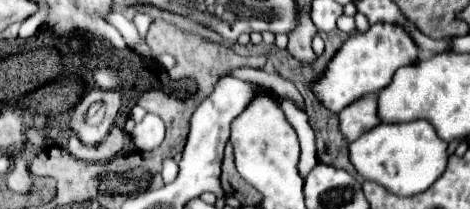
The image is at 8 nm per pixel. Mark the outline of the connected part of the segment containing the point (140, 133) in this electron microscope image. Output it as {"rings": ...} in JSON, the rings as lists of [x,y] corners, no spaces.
{"rings":[[[148,114],[132,132],[132,140],[140,150],[154,150],[164,140],[164,122],[156,114]]]}

